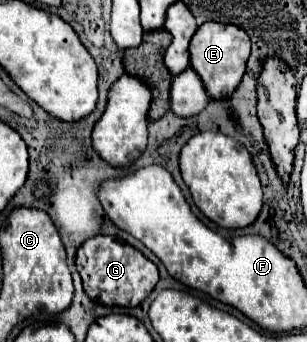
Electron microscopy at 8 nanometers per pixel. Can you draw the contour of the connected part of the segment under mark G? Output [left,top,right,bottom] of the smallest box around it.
[76,235,158,307]

